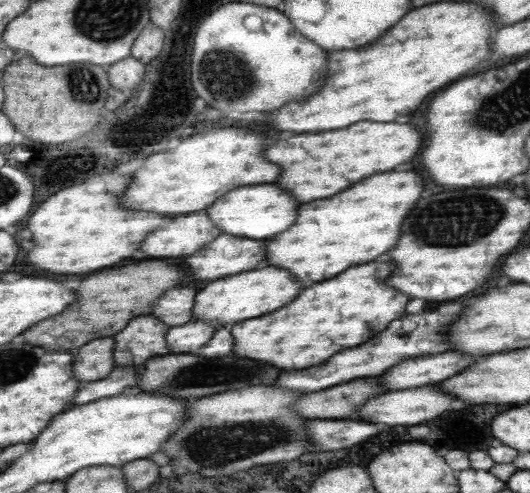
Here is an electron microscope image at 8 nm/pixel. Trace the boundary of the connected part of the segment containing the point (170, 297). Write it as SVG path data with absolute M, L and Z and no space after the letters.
M173 288L173 292L165 292L161 300L157 300L157 308L153 308L151 316L163 320L167 326L183 326L191 318L191 304L195 298L193 288Z

